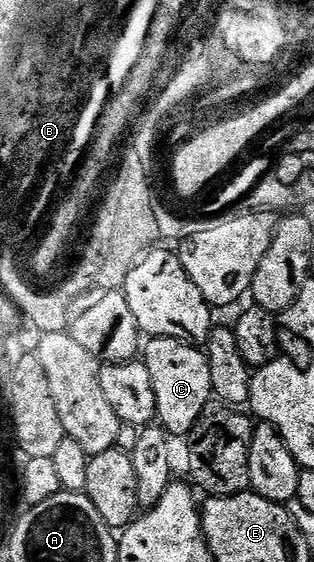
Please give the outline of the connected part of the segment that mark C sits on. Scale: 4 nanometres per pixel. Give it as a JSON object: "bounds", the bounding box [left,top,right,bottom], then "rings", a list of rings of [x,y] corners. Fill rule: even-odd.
{"bounds":[142,337,214,439],"rings":[[[148,337],[142,345],[142,360],[150,370],[150,379],[154,383],[154,399],[156,400],[156,415],[159,424],[164,426],[173,438],[184,439],[198,423],[204,408],[213,400],[214,394],[210,383],[210,363],[208,354],[203,348],[188,345],[178,339],[169,337]]]}

